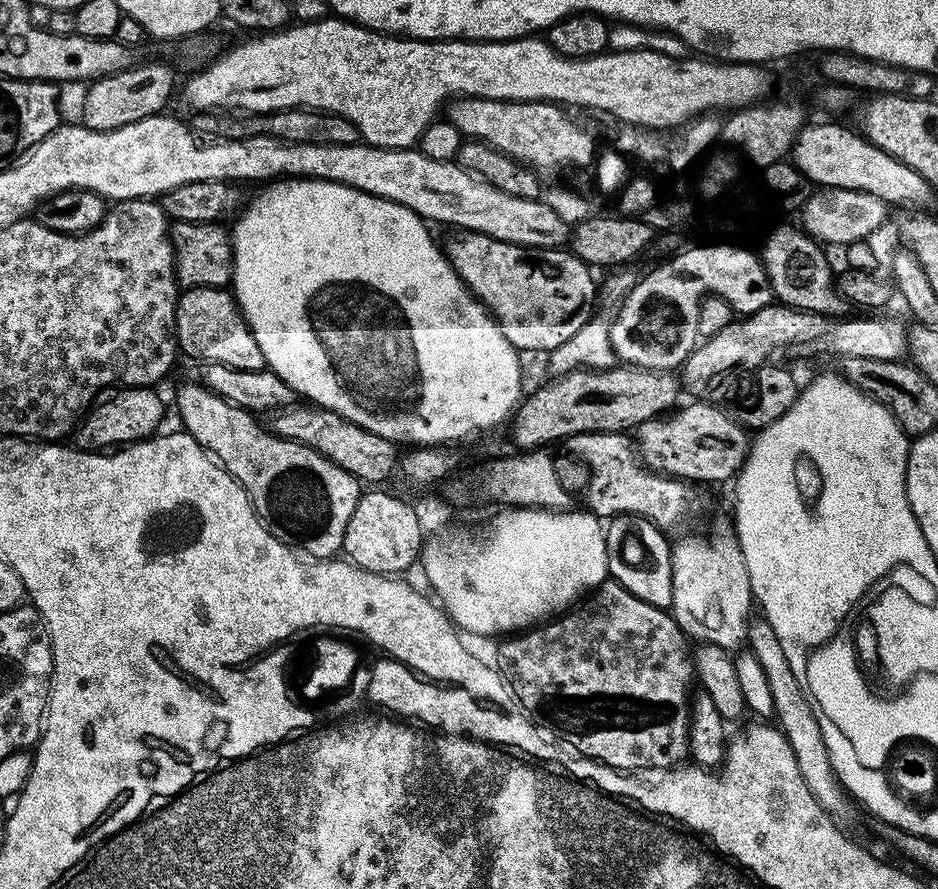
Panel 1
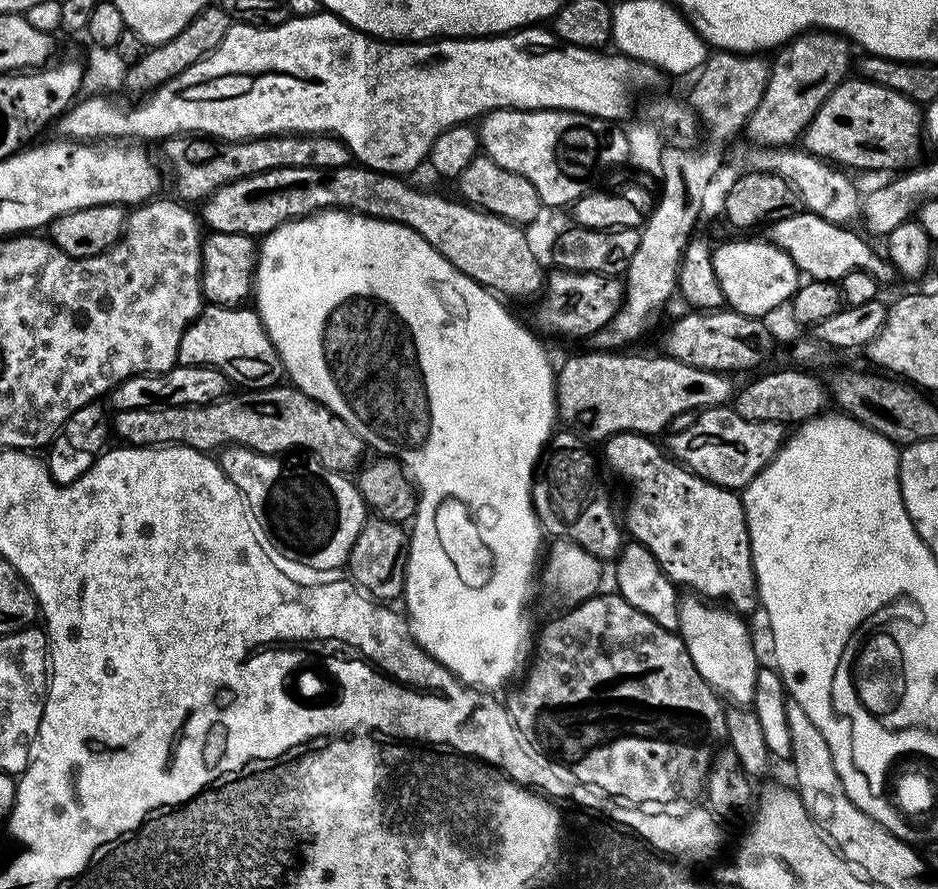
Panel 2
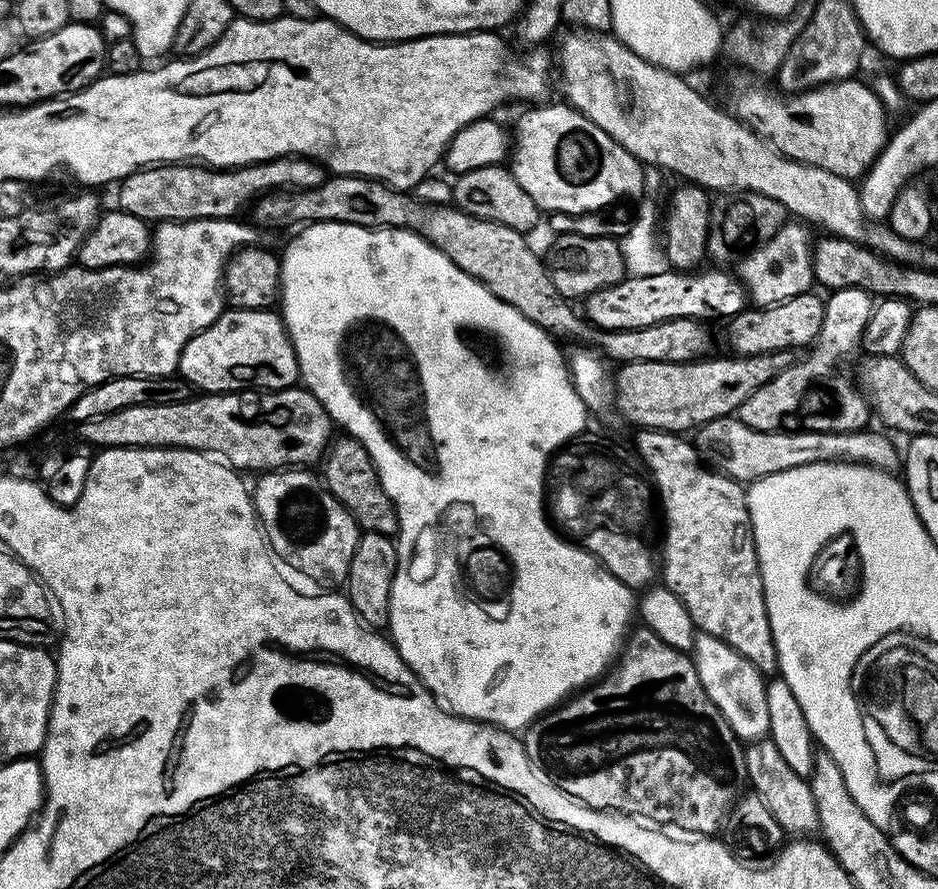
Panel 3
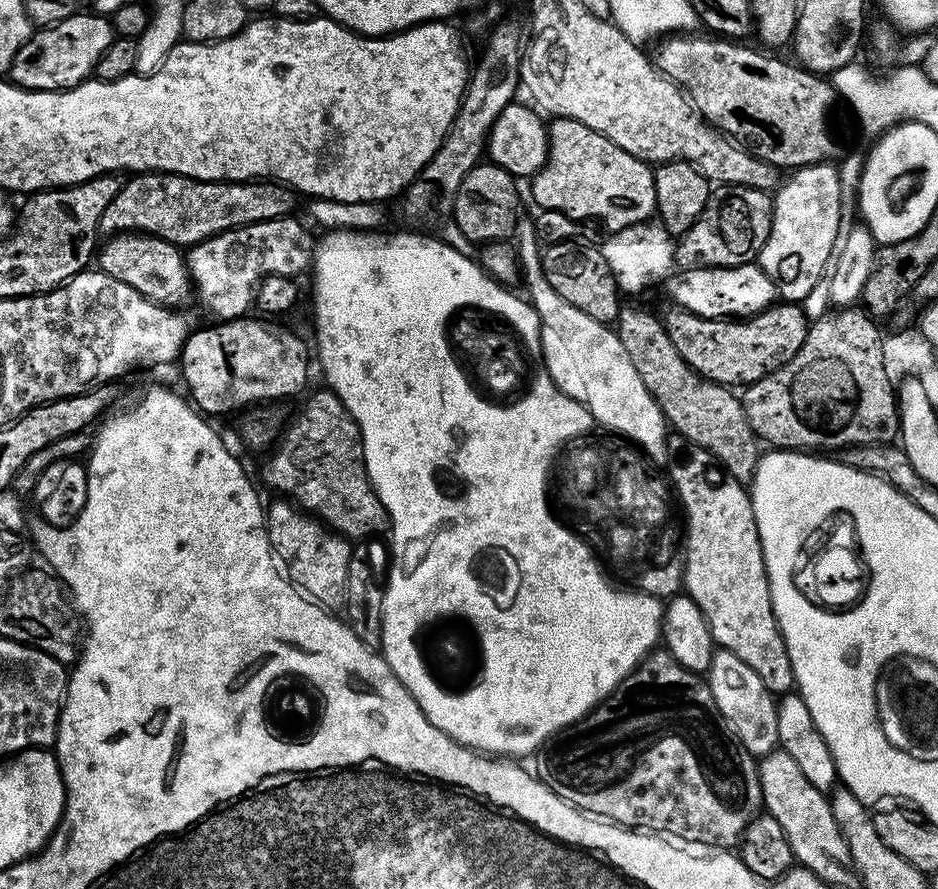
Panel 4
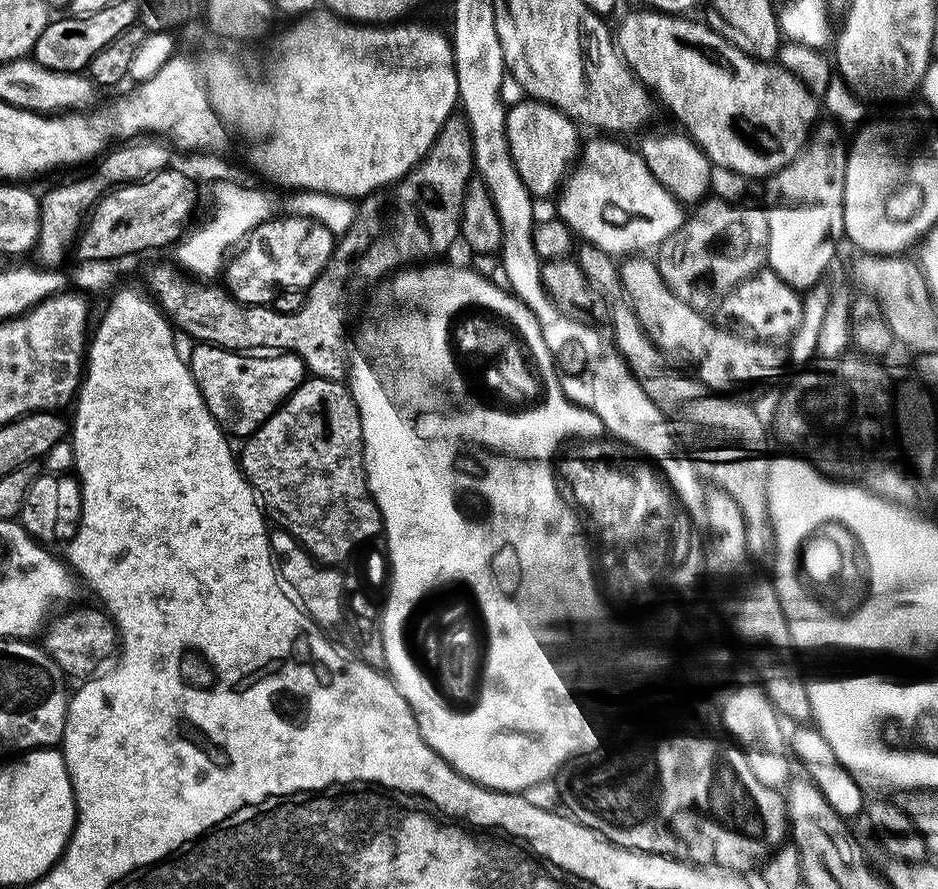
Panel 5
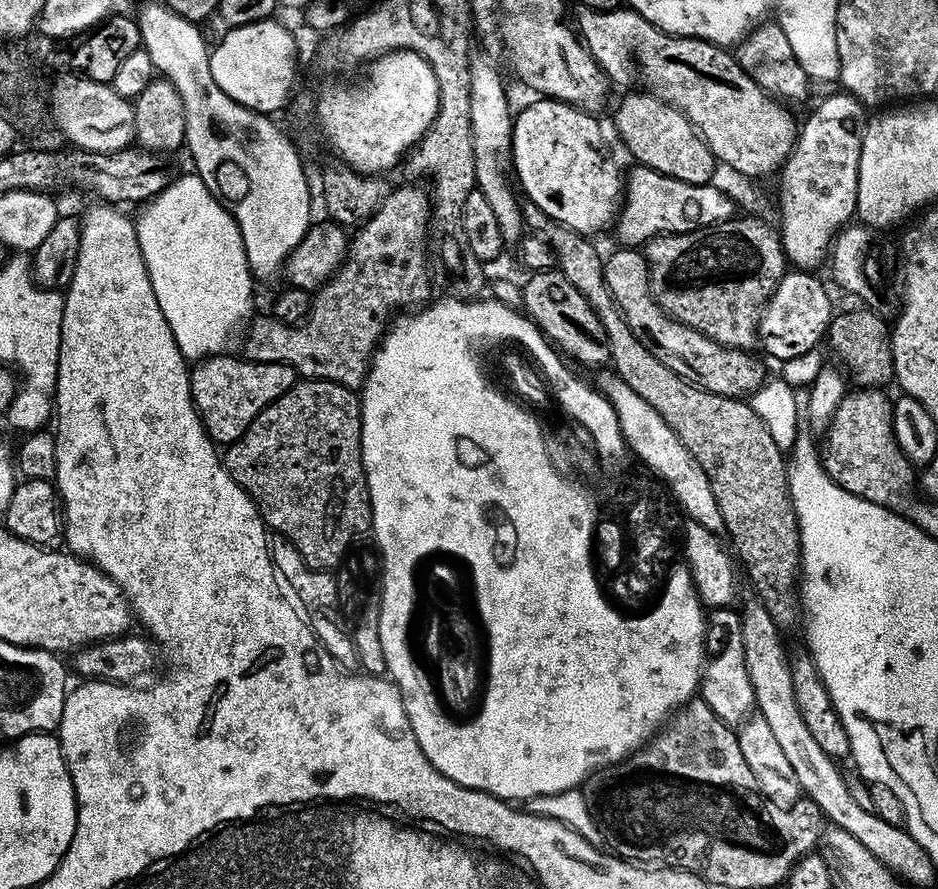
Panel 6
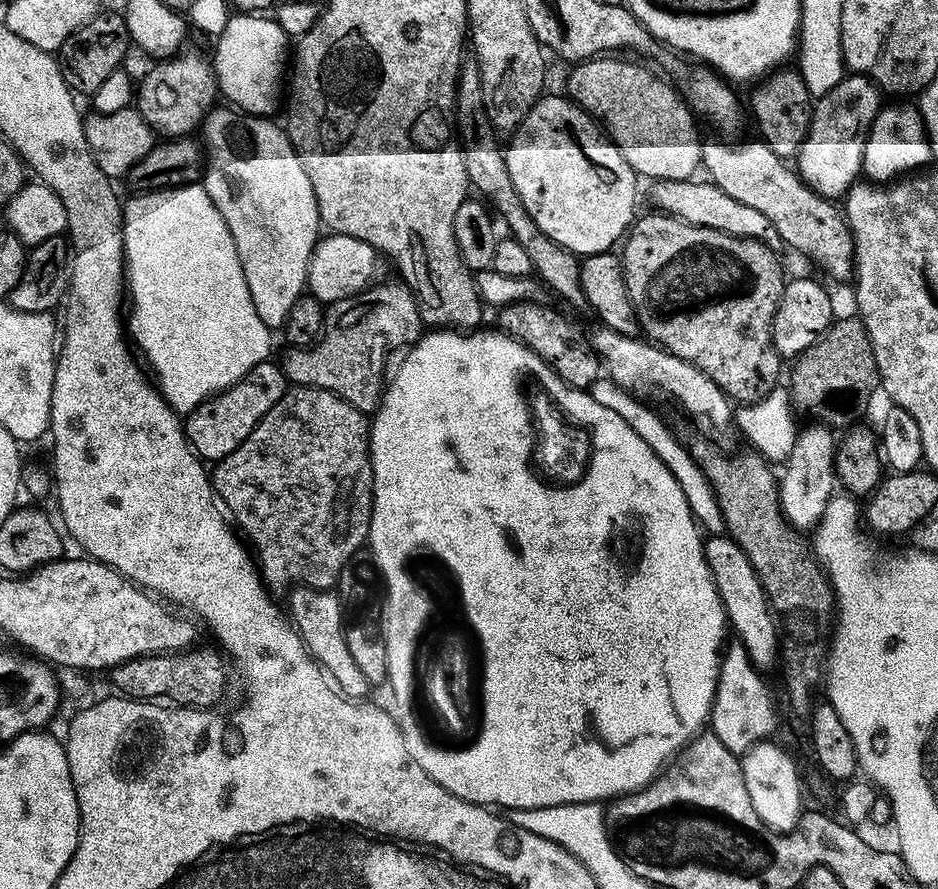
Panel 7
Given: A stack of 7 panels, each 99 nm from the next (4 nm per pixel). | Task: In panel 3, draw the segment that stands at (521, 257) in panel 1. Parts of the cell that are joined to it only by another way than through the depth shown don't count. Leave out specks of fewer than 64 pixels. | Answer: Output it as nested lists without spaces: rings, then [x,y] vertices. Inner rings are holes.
[[[667,270],[646,277],[627,275],[616,284],[599,288],[597,292],[588,295],[586,319],[589,324],[603,328],[606,332],[617,332],[638,330],[674,318],[690,318],[705,322],[720,319],[723,321],[745,311],[750,297],[743,283],[733,273],[732,277],[730,273],[724,272],[728,270],[702,271]]]

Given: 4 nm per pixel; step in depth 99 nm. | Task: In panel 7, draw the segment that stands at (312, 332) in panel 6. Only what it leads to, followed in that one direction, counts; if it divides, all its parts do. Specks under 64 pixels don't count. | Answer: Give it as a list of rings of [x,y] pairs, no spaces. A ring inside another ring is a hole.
[[[376,282],[350,298],[331,301],[324,313],[323,332],[315,343],[311,347],[293,347],[282,359],[289,381],[296,386],[335,392],[358,411],[375,413],[386,387],[384,367],[388,355],[415,344],[422,335],[420,305],[407,284],[395,283]]]

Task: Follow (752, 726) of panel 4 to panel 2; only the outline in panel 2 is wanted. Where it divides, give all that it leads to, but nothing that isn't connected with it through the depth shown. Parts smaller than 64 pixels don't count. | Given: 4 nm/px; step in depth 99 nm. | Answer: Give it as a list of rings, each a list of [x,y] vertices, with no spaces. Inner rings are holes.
[[[695,594],[685,595],[680,601],[678,631],[686,650],[690,650],[690,658],[694,658],[694,666],[698,666],[698,674],[702,674],[704,681],[725,701],[732,700],[728,702],[736,706],[751,705],[758,671],[756,648],[744,620],[741,613],[727,606],[717,606]]]

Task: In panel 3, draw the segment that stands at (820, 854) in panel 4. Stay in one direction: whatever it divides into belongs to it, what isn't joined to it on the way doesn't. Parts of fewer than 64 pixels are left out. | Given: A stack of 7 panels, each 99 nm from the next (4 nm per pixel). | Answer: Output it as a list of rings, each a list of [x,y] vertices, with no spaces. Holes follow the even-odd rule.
[[[765,738],[752,743],[743,749],[742,758],[746,762],[747,783],[752,783],[751,791],[761,799],[762,805],[770,810],[777,819],[783,831],[790,834],[812,834],[820,827],[818,822],[818,810],[814,806],[812,785],[803,776],[799,776],[785,762],[782,754],[772,739]]]

